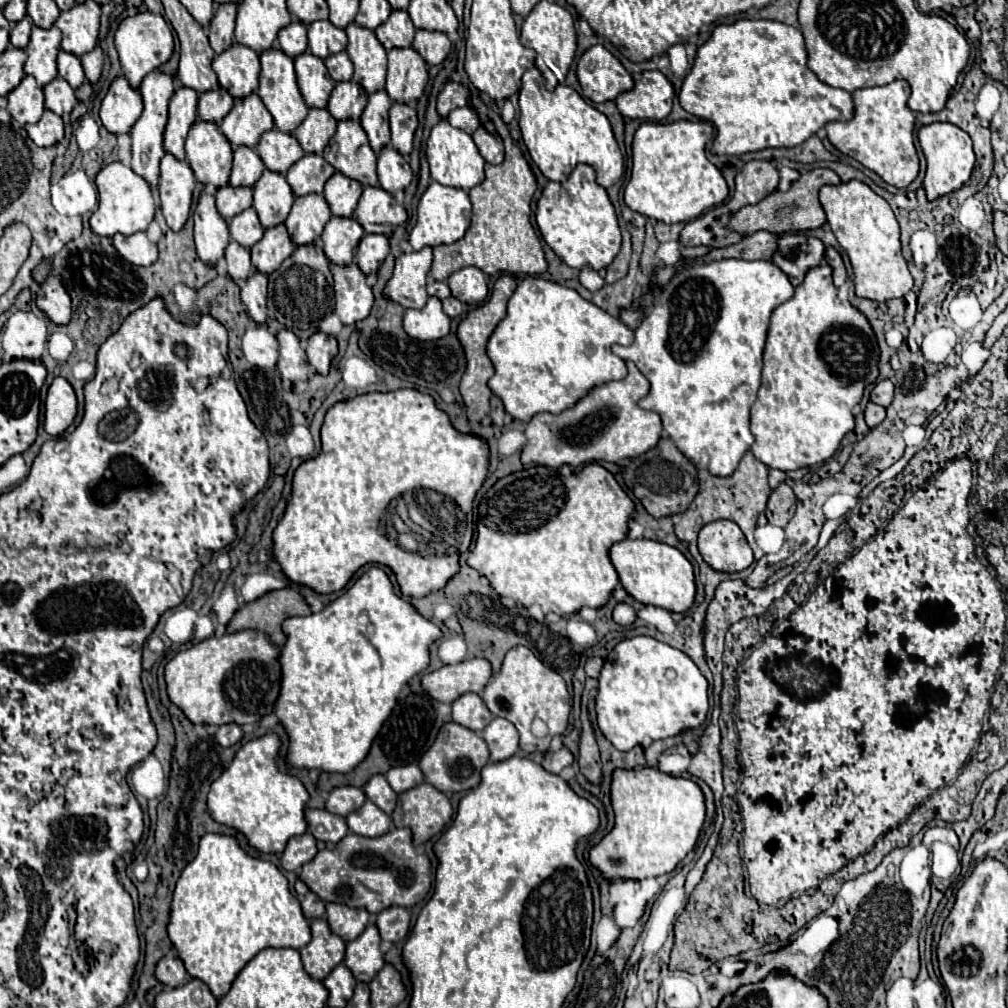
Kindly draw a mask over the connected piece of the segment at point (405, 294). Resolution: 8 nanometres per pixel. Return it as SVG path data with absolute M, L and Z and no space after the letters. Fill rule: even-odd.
M431 248L401 254L395 260L393 276L385 284L385 296L401 304L403 308L423 308L429 298L425 292L425 282L427 272L431 268L431 260Z

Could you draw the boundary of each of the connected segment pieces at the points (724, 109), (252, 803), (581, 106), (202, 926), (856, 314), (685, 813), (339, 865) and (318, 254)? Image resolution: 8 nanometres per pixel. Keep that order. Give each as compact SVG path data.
M737 20L733 24L719 24L711 38L697 50L693 68L683 80L679 102L689 114L707 120L715 128L711 154L741 156L763 148L791 148L805 142L827 122L853 118L851 94L821 82L807 68L801 30L775 20Z
M267 734L243 744L237 750L231 766L211 784L207 796L209 816L215 822L241 832L249 846L263 854L283 852L291 836L307 830L303 810L309 794L295 776L277 770L277 750L279 738L275 734Z
M529 68L521 78L519 128L531 160L547 180L561 182L579 162L589 164L595 170L597 184L603 188L613 186L623 174L623 158L607 116L565 84L557 84L553 92L545 90L543 76L537 68Z
M209 834L201 838L199 854L183 868L171 902L167 936L183 962L187 974L205 982L211 994L219 1000L223 998L235 976L243 966L263 948L303 948L311 940L309 922L301 914L297 898L291 896L287 878L277 870L275 864L249 856L235 838L223 834Z
M821 264L811 268L805 274L805 280L795 288L793 298L779 304L771 314L763 352L761 388L751 406L751 432L755 436L751 452L769 468L789 472L831 458L843 436L855 426L851 414L853 406L863 398L865 386L873 384L879 376L875 366L879 360L879 348L871 326L867 318L849 304L849 300L837 298L837 292L829 264Z
M645 766L639 770L619 768L613 772L609 794L615 812L615 824L611 832L605 834L601 842L589 850L589 862L609 884L617 880L645 880L651 876L667 874L693 850L705 820L705 798L701 788L693 780L663 774L659 768L653 766Z
M393 828L379 838L365 838L349 832L333 850L317 852L317 856L301 868L299 878L323 902L365 908L371 914L379 914L391 906L413 908L423 900L431 888L429 872L431 864L427 856L415 852L409 828Z
M299 246L275 272L269 274L267 310L271 318L277 318L287 328L313 330L323 316L333 310L333 276L329 272L329 260L319 246Z

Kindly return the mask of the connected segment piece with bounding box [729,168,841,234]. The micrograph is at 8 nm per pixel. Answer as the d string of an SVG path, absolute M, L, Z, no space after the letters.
M829 168L809 170L797 182L793 182L787 192L775 190L773 194L769 194L761 202L753 204L753 206L743 206L729 222L729 228L743 232L743 234L753 234L757 230L767 230L771 234L791 234L791 232L819 228L825 224L825 212L823 212L819 198L817 198L819 188L825 184L839 184L839 182L841 182L839 176Z

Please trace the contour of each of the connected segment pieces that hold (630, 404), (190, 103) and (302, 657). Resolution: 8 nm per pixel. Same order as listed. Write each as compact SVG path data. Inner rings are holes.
M627 362L627 368L629 368L627 378L593 388L583 400L577 402L575 408L569 408L569 410L561 412L559 416L547 414L547 412L535 414L533 420L525 428L527 444L523 448L521 462L523 464L541 464L541 466L549 466L549 468L559 468L563 464L581 466L587 462L621 462L623 458L639 456L641 452L647 452L649 448L653 448L663 432L661 418L659 418L659 414L647 412L637 406L637 400L649 392L649 380L637 370L637 366L633 362Z
M179 86L169 102L169 122L165 126L165 150L177 156L179 160L185 158L185 138L189 134L191 124L197 120L197 92L187 86Z
M373 566L369 568L361 578L355 580L355 584L341 594L337 600L333 600L329 606L325 606L321 612L317 614L309 614L309 616L297 616L297 618L287 618L283 622L283 634L287 636L281 654L279 654L279 664L281 664L281 690L279 696L275 700L273 712L277 714L281 726L285 728L287 736L289 736L289 746L287 746L287 756L285 756L285 764L293 766L293 768L307 768L307 770L323 770L323 772L351 772L369 752L373 738L377 736L377 732L381 730L383 722L387 720L387 716L391 714L395 702L397 702L397 694L399 690L419 672L423 672L429 666L429 646L431 642L435 642L441 636L441 630L431 624L429 620L425 620L409 602L405 602L403 598L395 596L393 592L393 584L389 580L389 576Z

